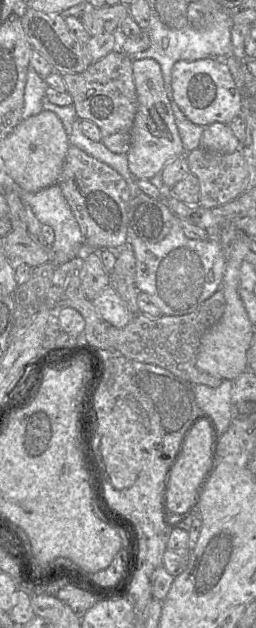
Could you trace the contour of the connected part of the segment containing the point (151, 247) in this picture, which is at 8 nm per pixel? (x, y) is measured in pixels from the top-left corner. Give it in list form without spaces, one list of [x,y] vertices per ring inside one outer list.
[[[173,218],[170,233],[160,242],[147,243],[135,235],[129,236],[136,258],[135,285],[148,295],[165,316],[180,316],[194,312],[205,300],[220,289],[225,269],[222,247],[215,240],[188,238]]]

